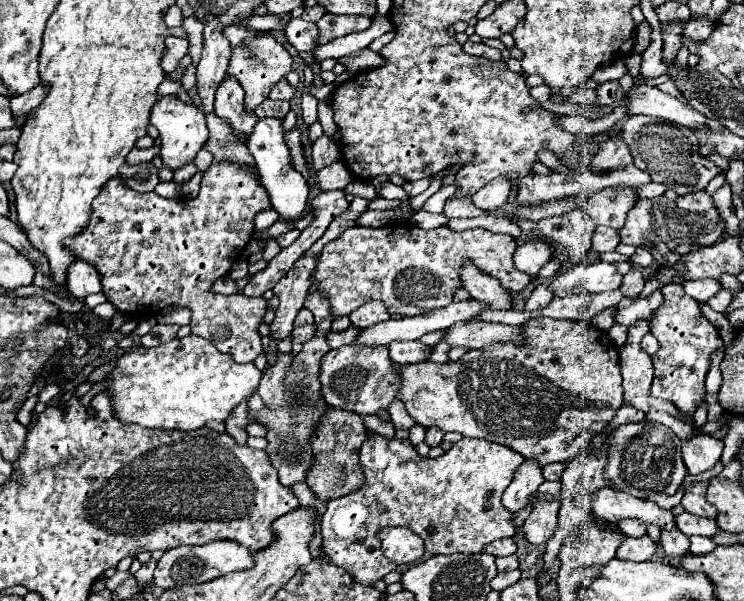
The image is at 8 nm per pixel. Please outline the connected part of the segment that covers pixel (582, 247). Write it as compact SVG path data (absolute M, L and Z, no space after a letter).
M575 208L563 216L551 216L547 220L539 220L539 222L517 220L516 224L521 230L527 232L539 228L545 238L567 246L569 260L573 264L577 264L585 258L585 254L591 248L591 236L597 228L595 220L591 220L591 216L587 216L587 212L583 212L583 208Z

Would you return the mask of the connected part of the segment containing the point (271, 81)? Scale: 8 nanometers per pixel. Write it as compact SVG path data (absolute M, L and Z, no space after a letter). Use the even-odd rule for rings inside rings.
M261 32L257 38L247 40L247 44L249 46L243 46L243 48L233 52L227 72L233 74L241 82L241 86L245 90L245 106L243 108L247 108L247 112L255 112L255 108L271 92L271 86L275 86L281 78L285 78L291 72L293 58L291 58L291 54L279 42L275 42L275 38L269 32ZM271 68L275 70L275 76L269 76Z

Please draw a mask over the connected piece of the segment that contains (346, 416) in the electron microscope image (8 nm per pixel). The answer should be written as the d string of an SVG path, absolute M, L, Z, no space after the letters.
M331 406L325 408L309 440L313 448L311 450L313 462L311 462L311 468L307 468L305 482L309 484L315 496L319 496L321 500L333 500L357 490L363 484L363 472L359 466L359 448L365 438L367 438L367 428L359 414L331 408Z

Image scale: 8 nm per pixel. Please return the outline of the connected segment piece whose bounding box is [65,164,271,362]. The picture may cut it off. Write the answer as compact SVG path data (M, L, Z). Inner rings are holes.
M213 164L203 174L201 190L189 200L189 204L179 198L161 198L155 192L141 194L123 186L119 180L109 180L103 192L95 198L89 226L79 236L67 238L65 244L75 250L79 260L87 260L97 266L103 294L117 306L117 310L135 316L141 312L157 312L167 306L187 306L193 310L189 324L193 334L207 338L219 352L231 354L235 362L253 362L263 352L259 324L267 312L267 300L263 296L247 298L242 293L229 296L213 294L211 284L231 270L233 262L253 236L255 216L269 208L271 196L267 196L255 164L251 164L251 168L239 168L237 164Z

